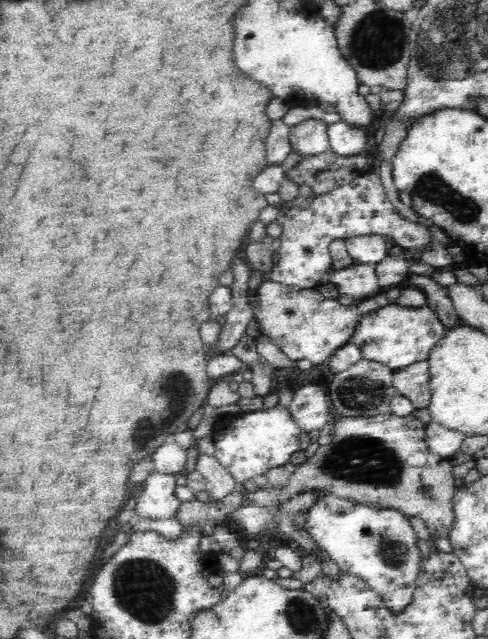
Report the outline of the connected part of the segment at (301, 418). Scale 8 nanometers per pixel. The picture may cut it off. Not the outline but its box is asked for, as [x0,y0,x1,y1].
[289,382,331,432]

